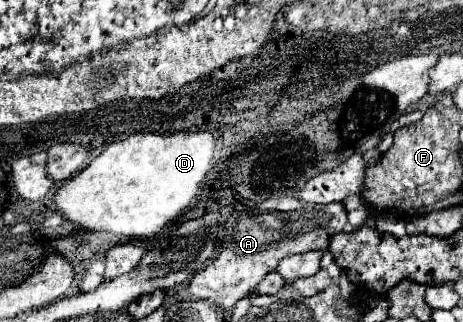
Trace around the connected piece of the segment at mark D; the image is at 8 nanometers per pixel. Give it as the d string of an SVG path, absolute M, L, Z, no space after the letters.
M209 130L131 134L109 146L77 176L65 180L65 186L55 194L57 212L65 214L77 228L85 228L87 234L91 230L107 230L123 236L151 238L199 194L207 172L213 168L213 152L215 134Z

